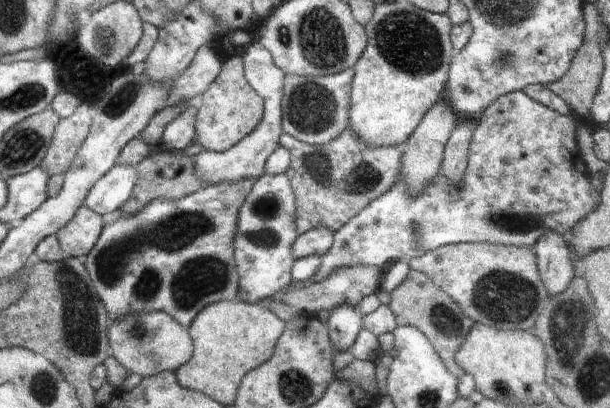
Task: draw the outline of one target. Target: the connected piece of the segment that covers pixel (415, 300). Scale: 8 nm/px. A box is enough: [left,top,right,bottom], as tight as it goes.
[390,270,474,379]

